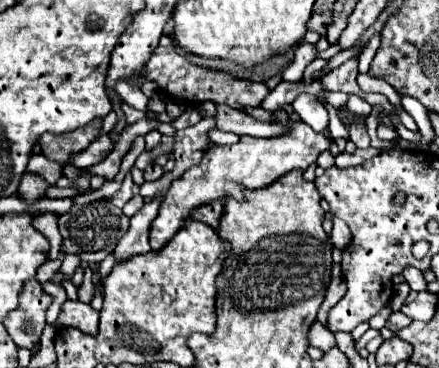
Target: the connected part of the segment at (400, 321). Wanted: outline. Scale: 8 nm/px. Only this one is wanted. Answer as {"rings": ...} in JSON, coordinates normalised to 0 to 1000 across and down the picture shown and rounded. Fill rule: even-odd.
{"rings":[[[897,848],[897,853],[888,853],[888,864],[879,870],[879,891],[893,897],[893,902],[907,902],[911,891],[929,886],[934,875],[938,875],[938,870],[934,870],[925,853],[916,853],[916,848]]]}

